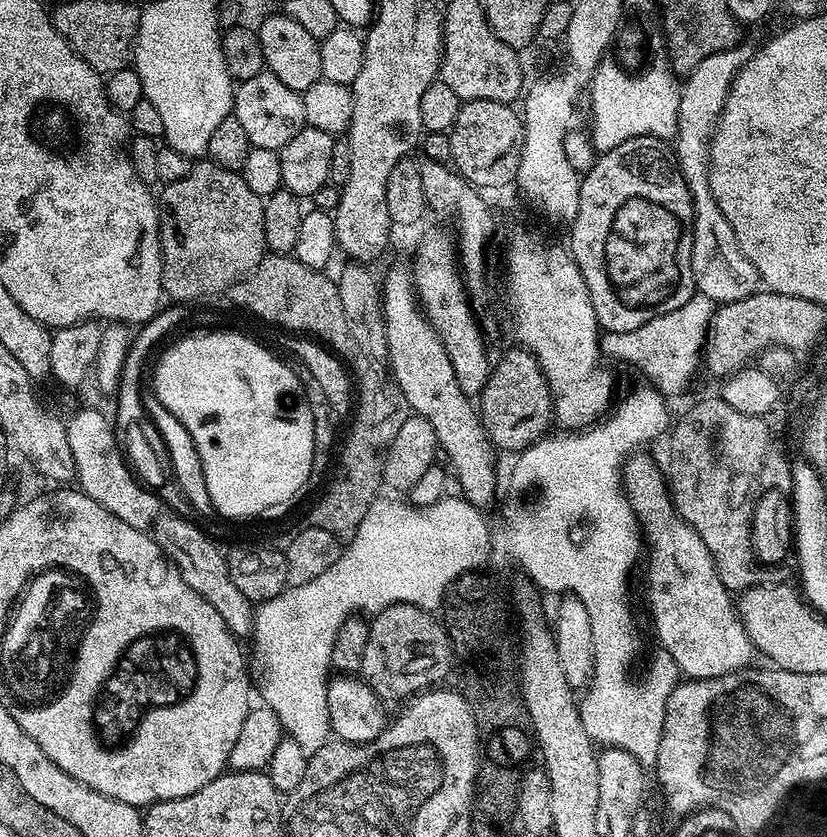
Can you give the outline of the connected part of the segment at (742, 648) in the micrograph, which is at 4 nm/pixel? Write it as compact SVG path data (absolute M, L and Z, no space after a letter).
M633 454L625 459L622 483L624 495L628 497L628 505L636 516L636 523L646 545L646 556L648 552L648 608L652 611L656 636L664 647L661 649L680 667L685 677L693 680L705 680L747 668L753 663L754 649L740 620L733 593L718 578L710 550L706 550L706 542L702 542L695 530L676 515L676 510L672 507L670 485L661 465L659 468L654 457L644 455Z

